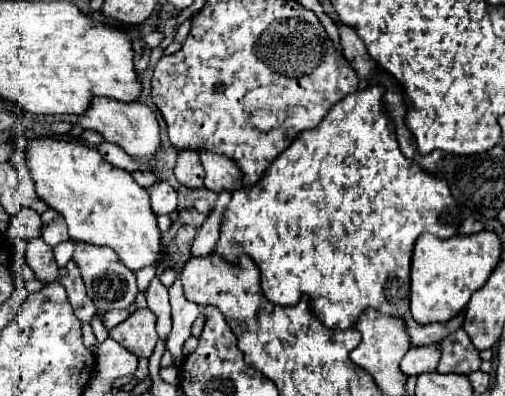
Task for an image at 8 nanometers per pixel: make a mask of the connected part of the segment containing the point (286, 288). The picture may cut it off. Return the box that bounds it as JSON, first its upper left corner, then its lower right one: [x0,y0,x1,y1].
[212,85,460,329]

